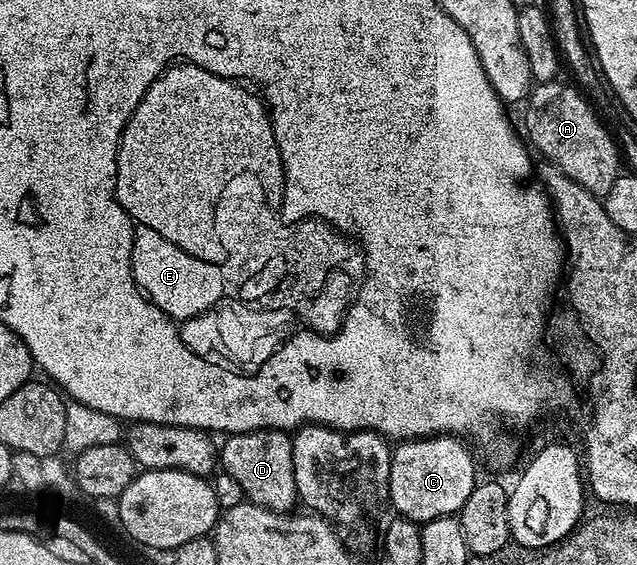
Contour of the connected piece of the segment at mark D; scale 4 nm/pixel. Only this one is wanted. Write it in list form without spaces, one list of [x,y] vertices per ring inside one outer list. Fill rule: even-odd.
[[[260,429],[250,433],[230,433],[219,445],[219,465],[227,474],[240,483],[246,498],[254,505],[262,505],[276,513],[289,513],[292,505],[298,504],[297,488],[295,487],[295,463],[293,462],[293,439],[283,429]]]

